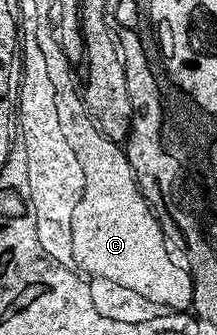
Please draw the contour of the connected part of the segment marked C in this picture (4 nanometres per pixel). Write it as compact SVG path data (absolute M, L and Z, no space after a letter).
M27 25L21 29L21 53L27 59L41 59L42 72L57 87L59 122L73 139L84 171L85 201L74 216L75 254L87 269L115 278L123 285L163 301L172 311L187 311L193 305L193 283L182 264L175 265L163 238L160 218L142 199L137 189L124 146L110 141L87 115L80 90L71 74L71 61L55 38L51 25Z

